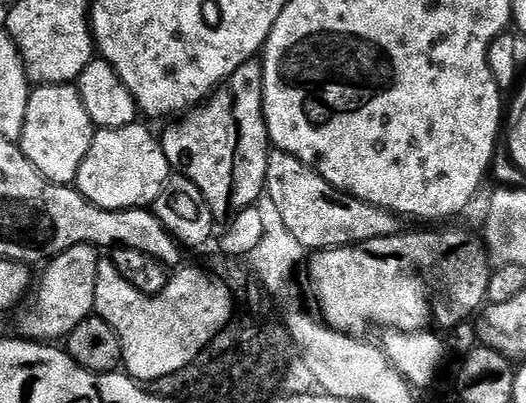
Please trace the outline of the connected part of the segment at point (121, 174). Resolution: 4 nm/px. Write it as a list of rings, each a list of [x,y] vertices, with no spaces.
[[[135,124],[119,130],[99,129],[95,133],[88,156],[80,164],[76,189],[102,210],[141,210],[153,207],[171,176],[161,141],[142,124]]]

